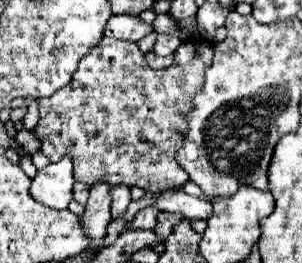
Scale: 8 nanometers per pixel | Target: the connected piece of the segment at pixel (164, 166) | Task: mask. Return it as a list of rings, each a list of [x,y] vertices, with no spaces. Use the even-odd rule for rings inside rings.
[[[200,34],[186,38],[174,52],[174,62],[170,68],[152,70],[140,48],[132,42],[116,42],[114,38],[102,38],[96,50],[88,52],[74,72],[68,86],[60,88],[52,98],[40,98],[40,122],[36,134],[42,140],[42,152],[58,162],[68,156],[74,164],[74,180],[86,186],[104,182],[110,186],[126,184],[144,190],[158,188],[182,188],[188,182],[186,170],[176,162],[178,148],[188,134],[188,114],[192,112],[194,94],[204,86],[204,72],[212,62],[214,48]]]

